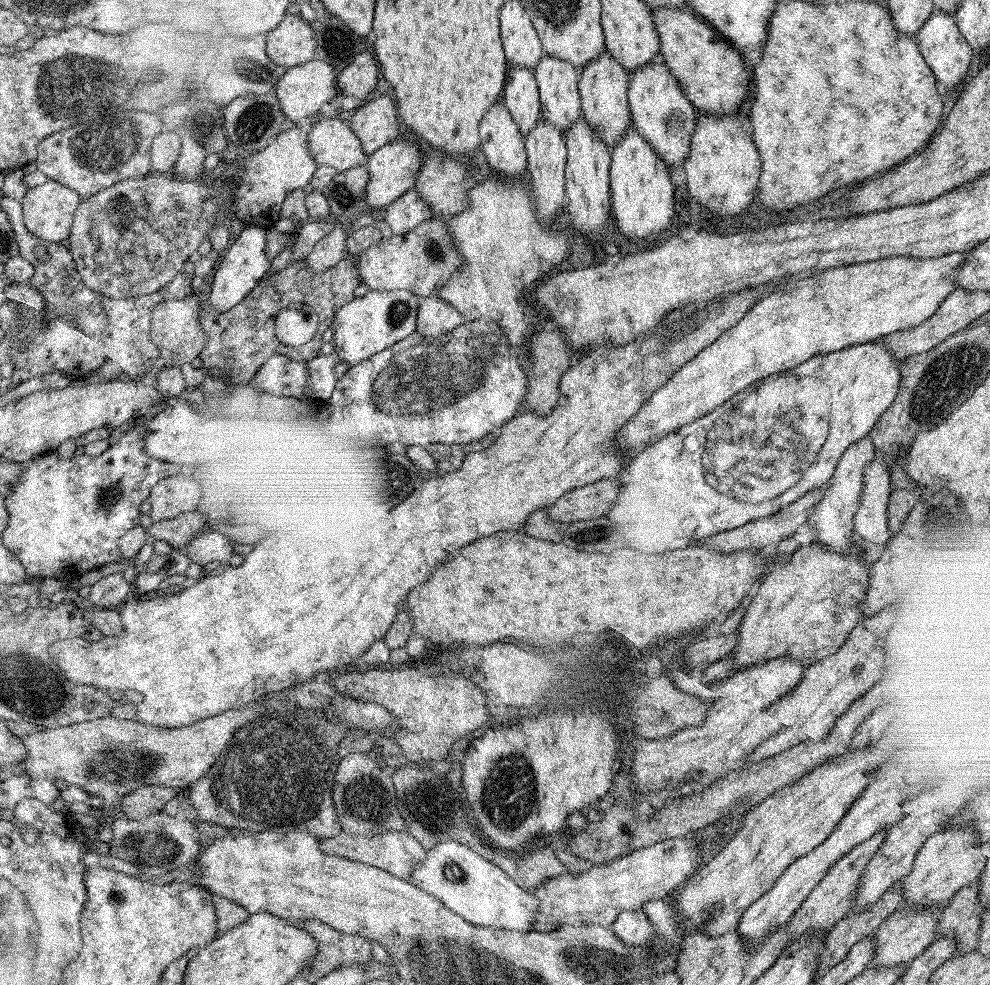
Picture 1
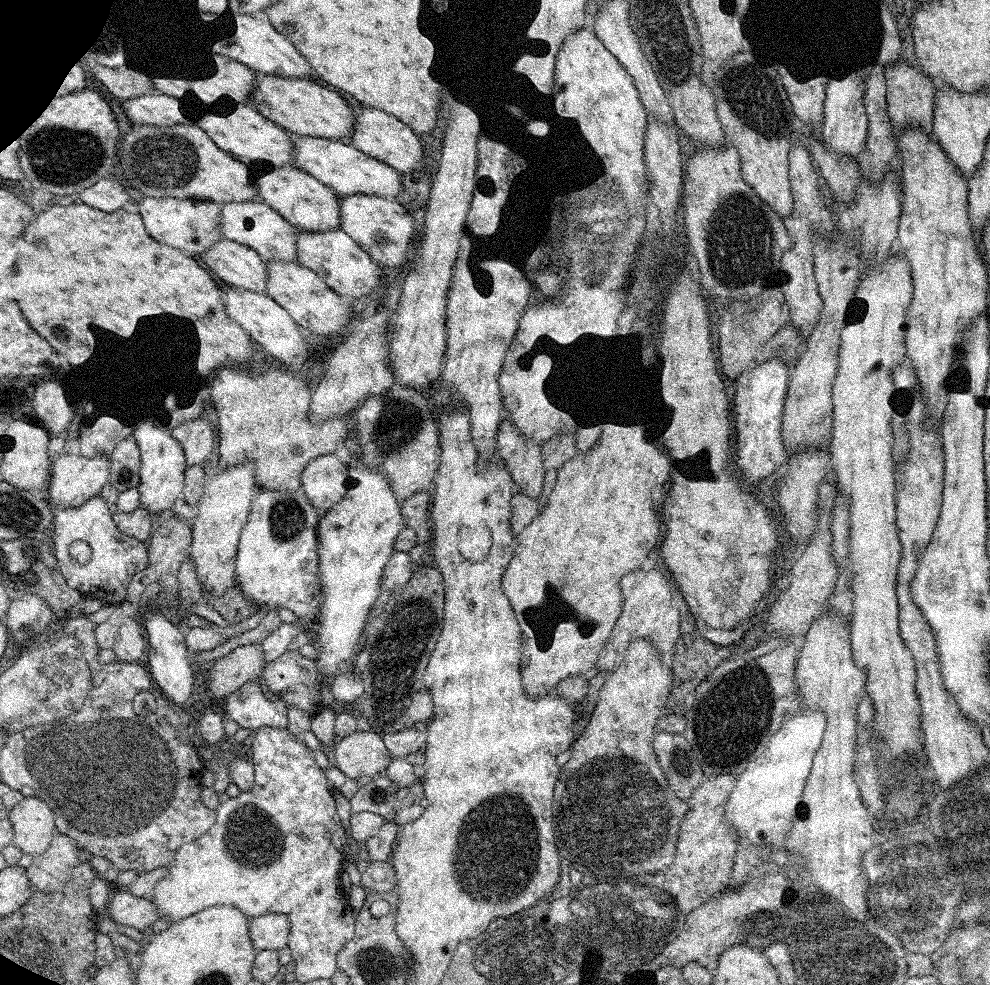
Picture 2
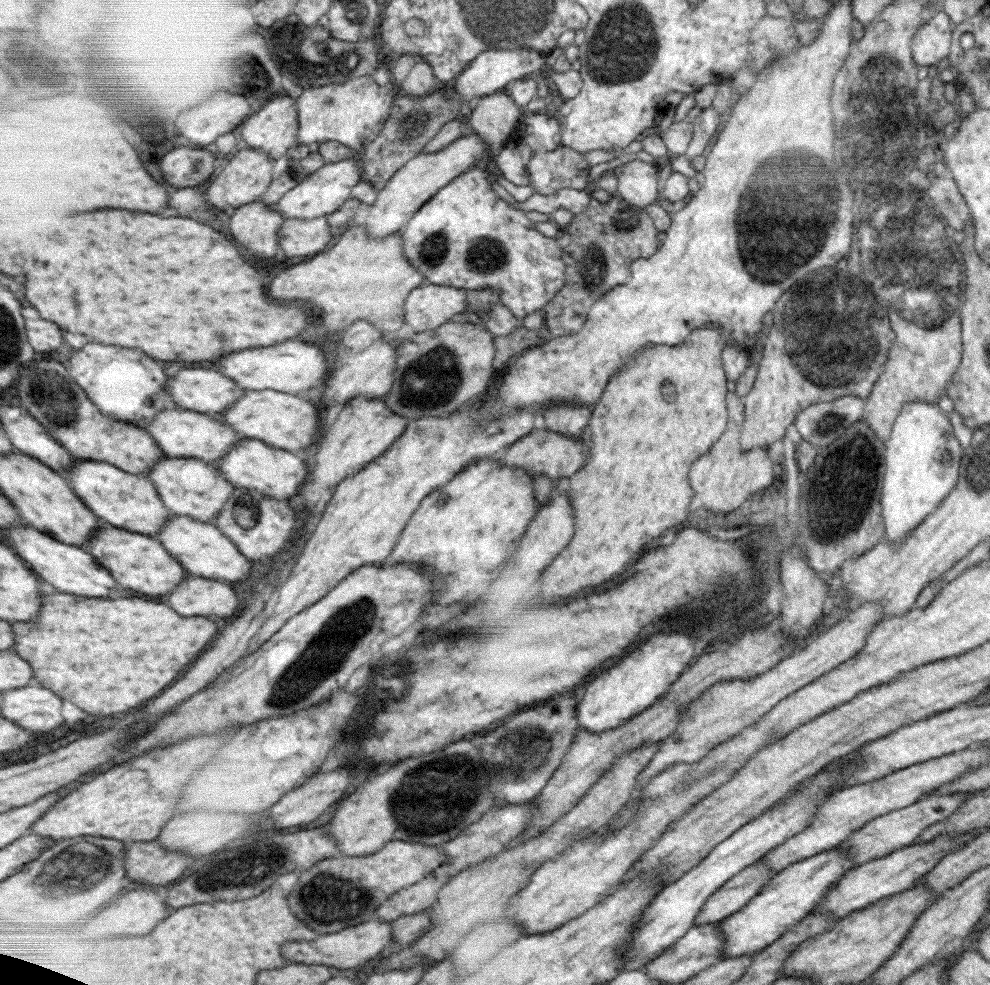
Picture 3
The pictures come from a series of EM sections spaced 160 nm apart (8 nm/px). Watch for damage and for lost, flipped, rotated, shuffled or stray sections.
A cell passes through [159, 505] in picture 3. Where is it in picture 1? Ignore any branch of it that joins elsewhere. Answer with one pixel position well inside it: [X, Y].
[629, 34]

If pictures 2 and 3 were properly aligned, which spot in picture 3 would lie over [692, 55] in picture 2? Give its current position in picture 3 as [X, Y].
[285, 864]

